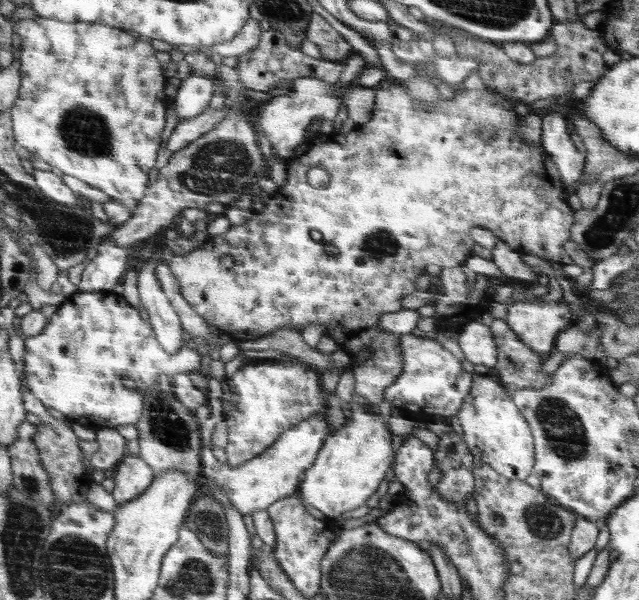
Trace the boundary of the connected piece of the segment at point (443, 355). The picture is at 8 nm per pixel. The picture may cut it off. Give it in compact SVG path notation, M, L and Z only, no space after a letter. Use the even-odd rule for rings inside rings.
M399 334L399 345L403 349L403 372L385 390L384 400L393 408L408 408L413 411L424 411L437 418L455 416L459 412L465 397L469 396L475 374L461 367L460 360L435 339Z

